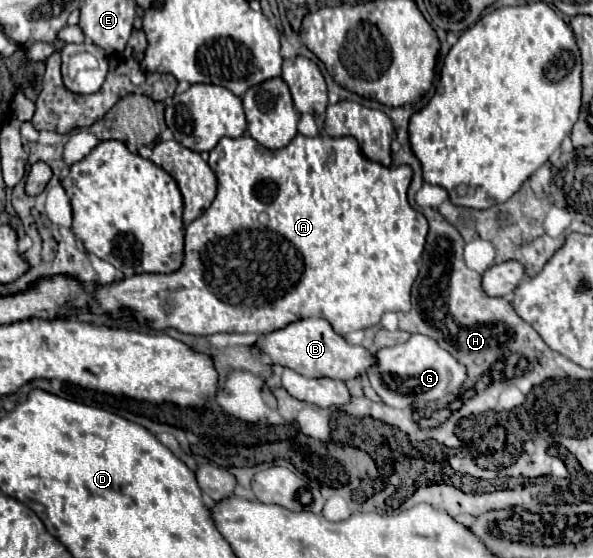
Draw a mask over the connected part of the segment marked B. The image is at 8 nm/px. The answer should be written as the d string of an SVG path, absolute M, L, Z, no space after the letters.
M325 318L299 320L295 324L289 324L287 328L281 328L279 332L267 334L255 346L259 346L273 360L273 364L291 368L307 378L333 378L347 382L367 374L373 366L379 364L373 350L349 344L345 336L337 334Z

